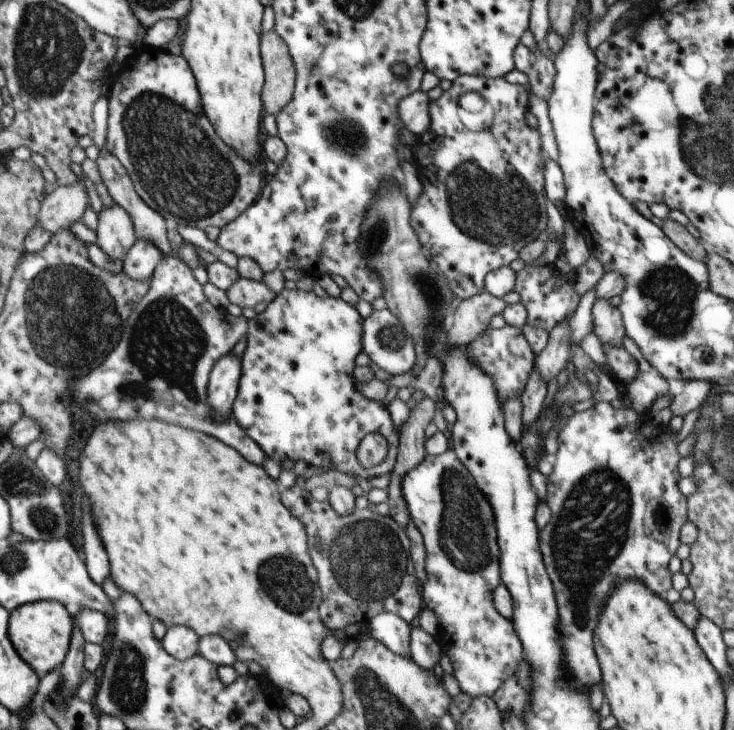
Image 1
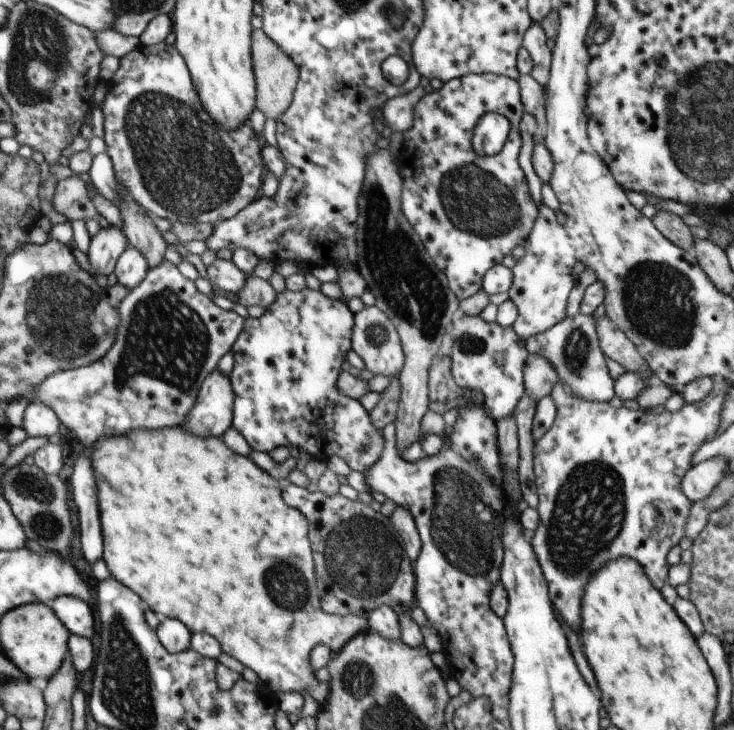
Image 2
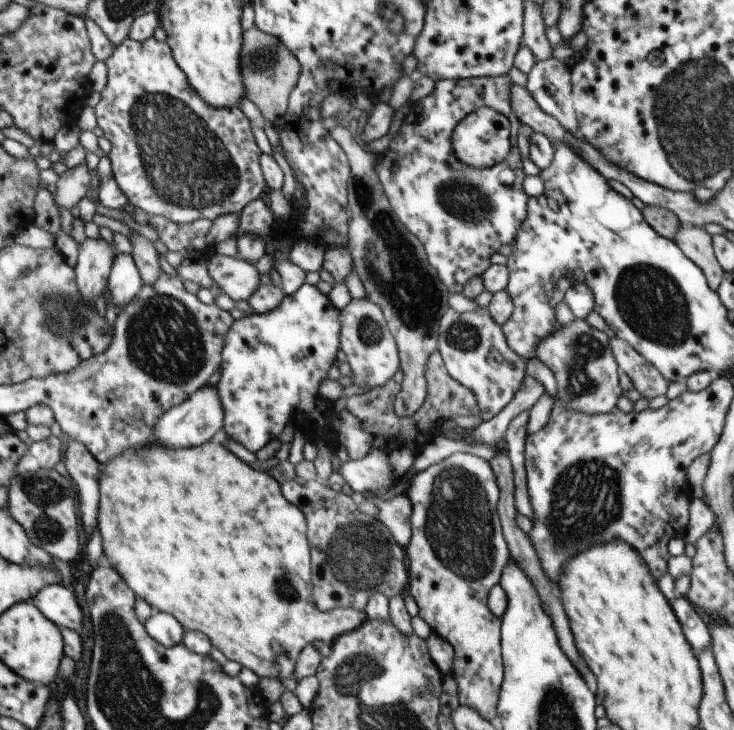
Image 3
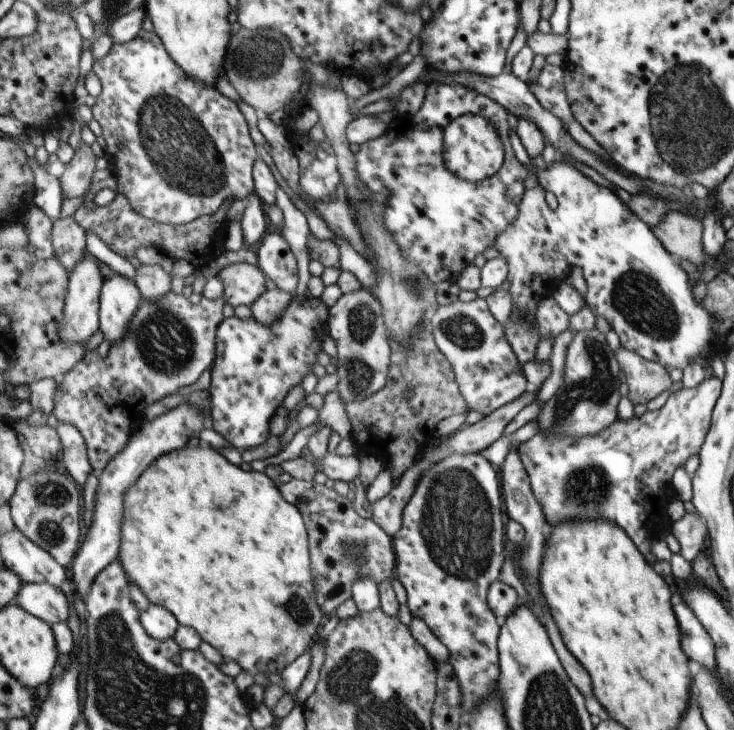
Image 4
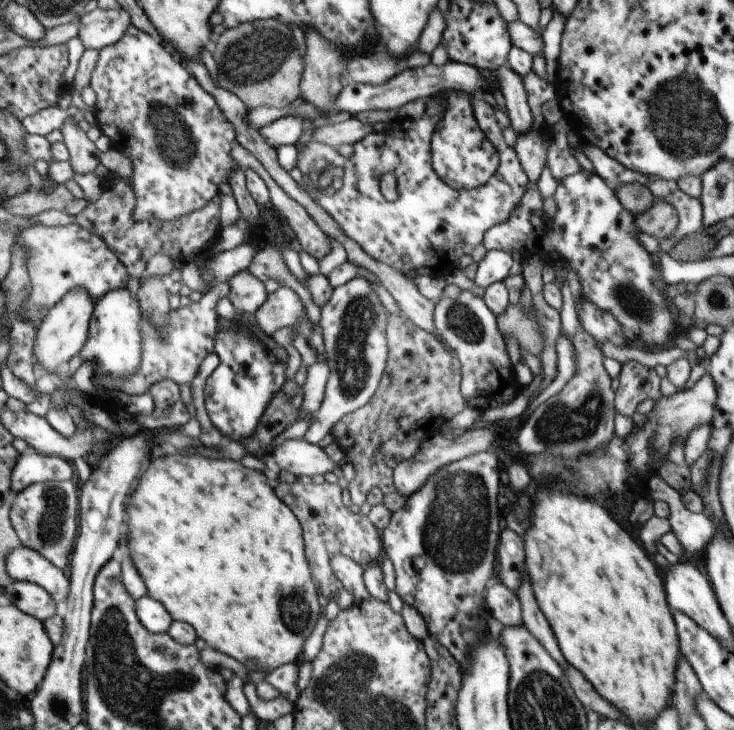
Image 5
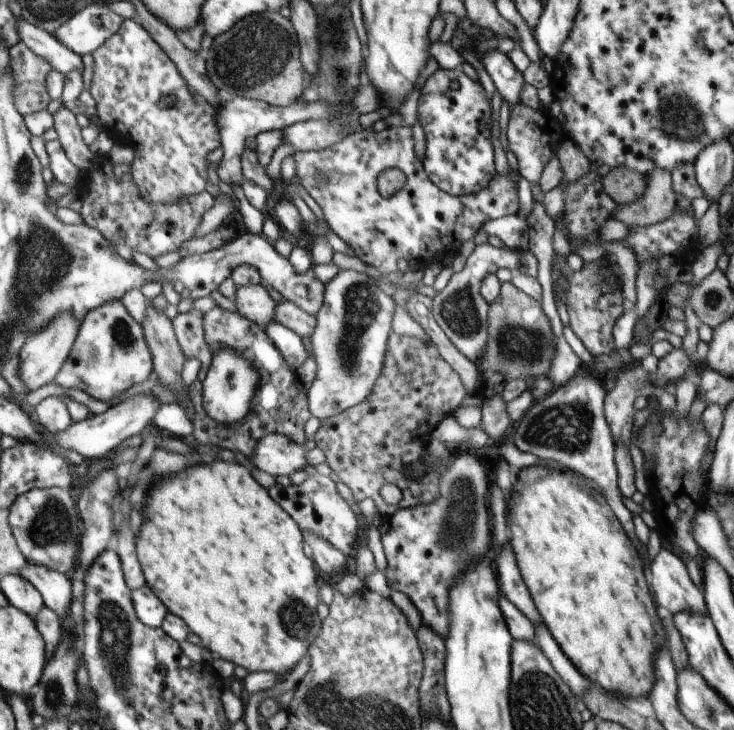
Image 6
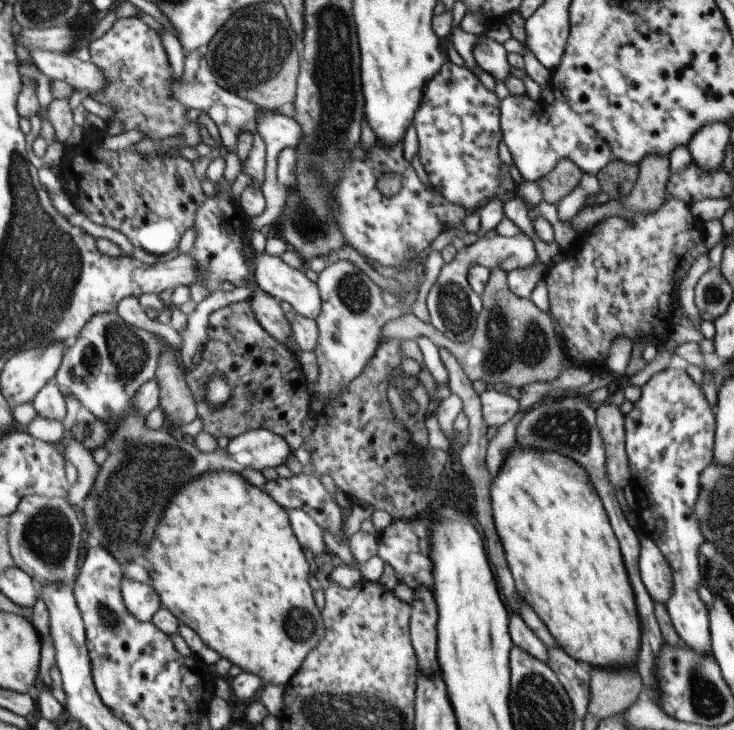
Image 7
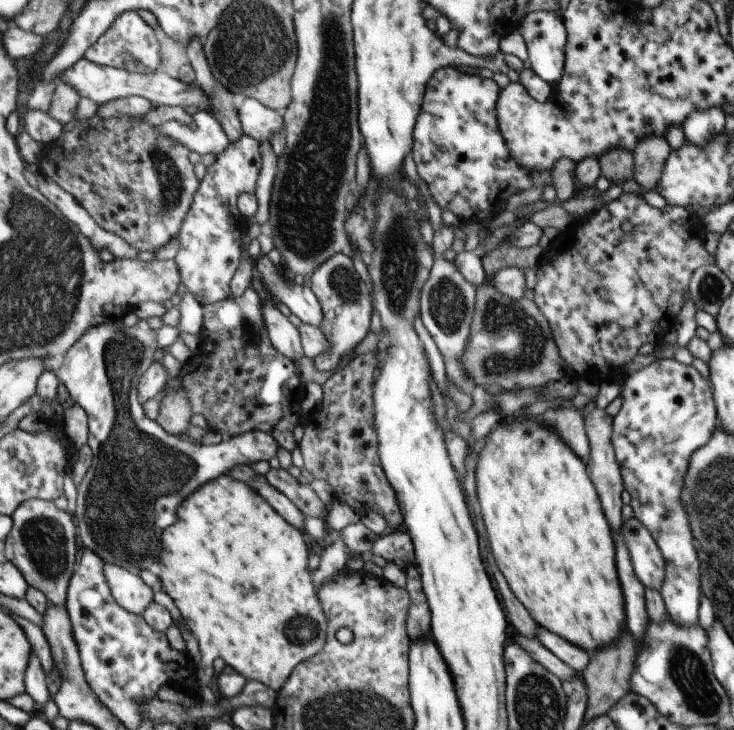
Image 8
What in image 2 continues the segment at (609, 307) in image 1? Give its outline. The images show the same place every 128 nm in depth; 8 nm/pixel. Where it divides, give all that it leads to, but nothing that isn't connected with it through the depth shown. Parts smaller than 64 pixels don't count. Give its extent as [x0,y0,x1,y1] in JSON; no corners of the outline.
[594,315,654,378]

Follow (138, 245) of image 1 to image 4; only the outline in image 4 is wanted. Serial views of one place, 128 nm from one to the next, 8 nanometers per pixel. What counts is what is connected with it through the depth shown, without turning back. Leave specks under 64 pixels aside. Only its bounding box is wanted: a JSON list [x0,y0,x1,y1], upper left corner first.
[99,272,141,346]

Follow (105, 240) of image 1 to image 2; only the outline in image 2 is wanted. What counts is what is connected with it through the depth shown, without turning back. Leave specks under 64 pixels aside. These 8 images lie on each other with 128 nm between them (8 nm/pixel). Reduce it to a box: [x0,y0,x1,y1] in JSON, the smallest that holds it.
[87,225,130,275]

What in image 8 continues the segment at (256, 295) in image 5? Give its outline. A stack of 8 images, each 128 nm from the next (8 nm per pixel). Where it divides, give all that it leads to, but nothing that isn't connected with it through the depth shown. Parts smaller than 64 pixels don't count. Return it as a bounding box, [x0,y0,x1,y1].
[261,299,304,362]

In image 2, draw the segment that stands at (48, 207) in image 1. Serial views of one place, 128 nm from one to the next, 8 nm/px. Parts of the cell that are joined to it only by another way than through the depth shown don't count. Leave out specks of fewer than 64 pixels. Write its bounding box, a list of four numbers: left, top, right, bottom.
[52,175,101,221]

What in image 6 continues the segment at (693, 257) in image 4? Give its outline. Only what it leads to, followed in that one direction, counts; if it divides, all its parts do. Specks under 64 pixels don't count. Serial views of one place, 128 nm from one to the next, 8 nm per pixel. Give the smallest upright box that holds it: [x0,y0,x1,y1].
[611,169,677,227]

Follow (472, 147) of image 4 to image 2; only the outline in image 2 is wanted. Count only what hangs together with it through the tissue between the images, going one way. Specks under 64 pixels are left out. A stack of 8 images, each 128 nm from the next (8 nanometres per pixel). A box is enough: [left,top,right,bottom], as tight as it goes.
[472,113,510,156]

